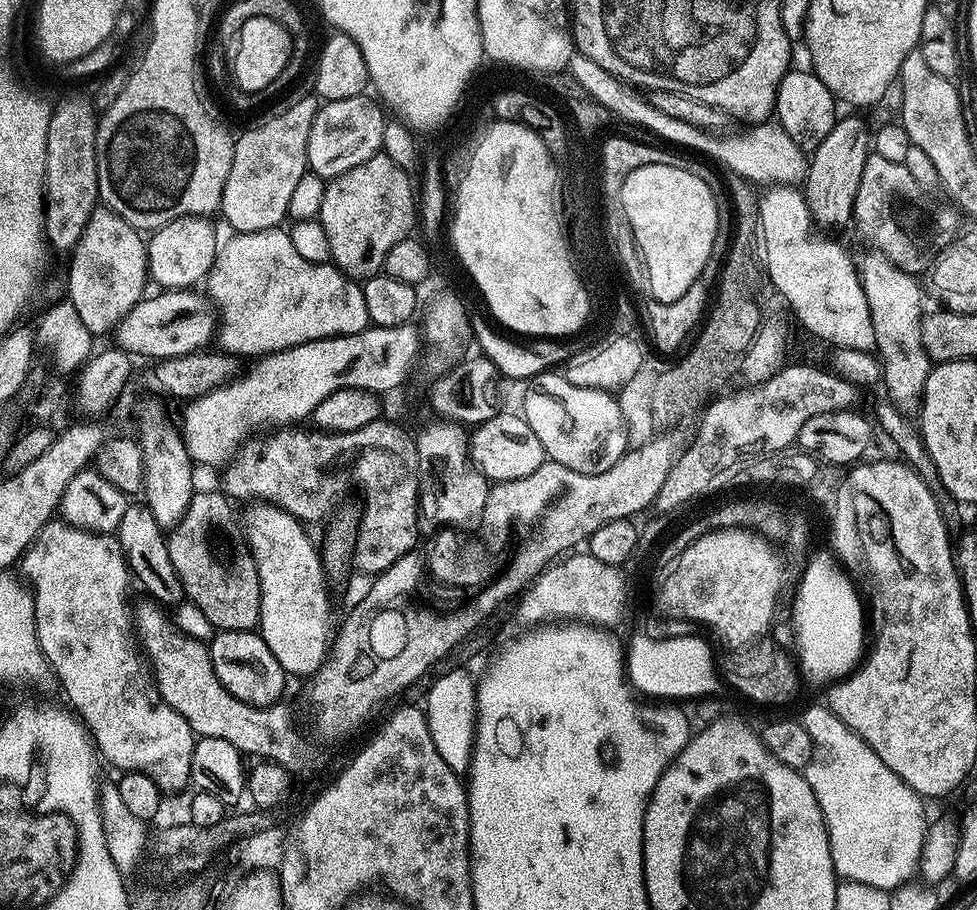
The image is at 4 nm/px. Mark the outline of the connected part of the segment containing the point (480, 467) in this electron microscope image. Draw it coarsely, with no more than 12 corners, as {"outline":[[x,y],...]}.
{"outline":[[501,411],[470,432],[485,480],[527,481],[546,463],[523,415]]}

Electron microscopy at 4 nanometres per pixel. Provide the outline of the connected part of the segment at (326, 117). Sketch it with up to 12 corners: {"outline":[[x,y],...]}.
{"outline":[[368,94],[321,103],[308,166],[341,176],[381,151]]}

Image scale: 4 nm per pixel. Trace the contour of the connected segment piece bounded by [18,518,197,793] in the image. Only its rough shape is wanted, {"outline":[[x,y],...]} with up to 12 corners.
{"outline":[[53,518],[19,561],[97,753],[165,793],[197,737],[134,635],[115,535]]}

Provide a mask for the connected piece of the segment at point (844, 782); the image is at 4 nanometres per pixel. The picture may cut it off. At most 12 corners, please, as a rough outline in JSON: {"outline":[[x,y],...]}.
{"outline":[[831,708],[802,771],[837,877],[917,873],[925,801]]}

